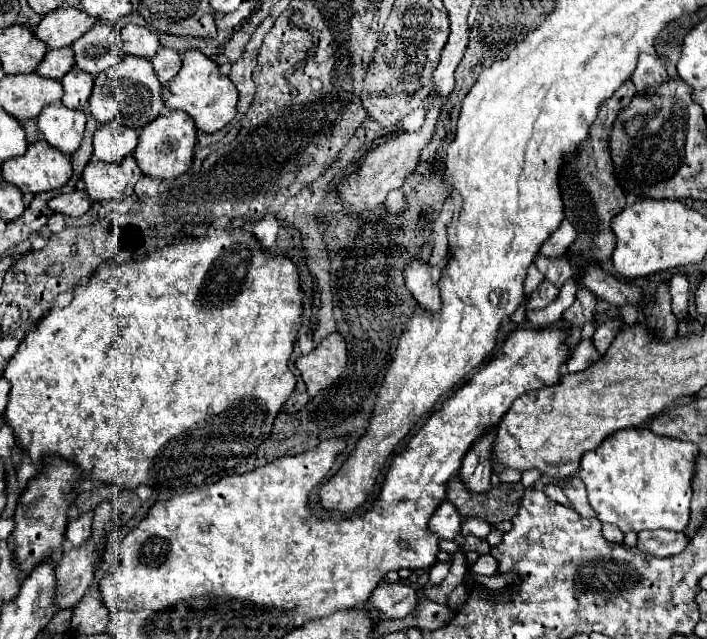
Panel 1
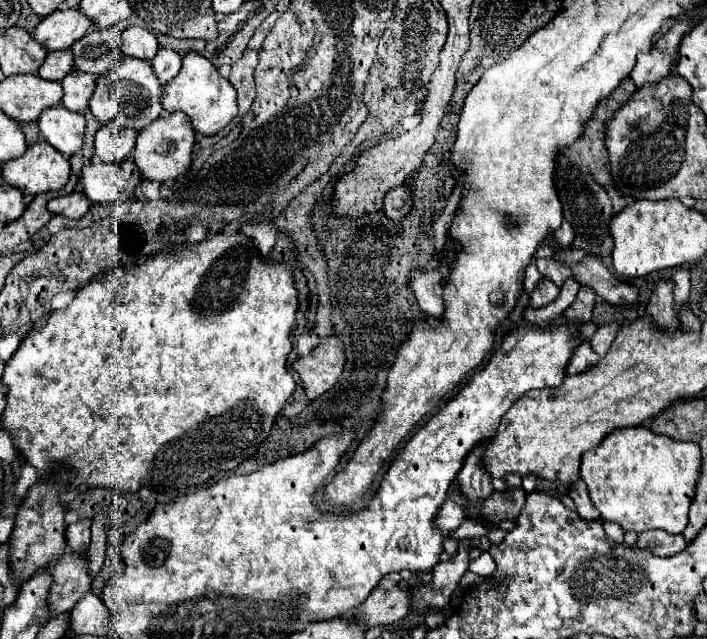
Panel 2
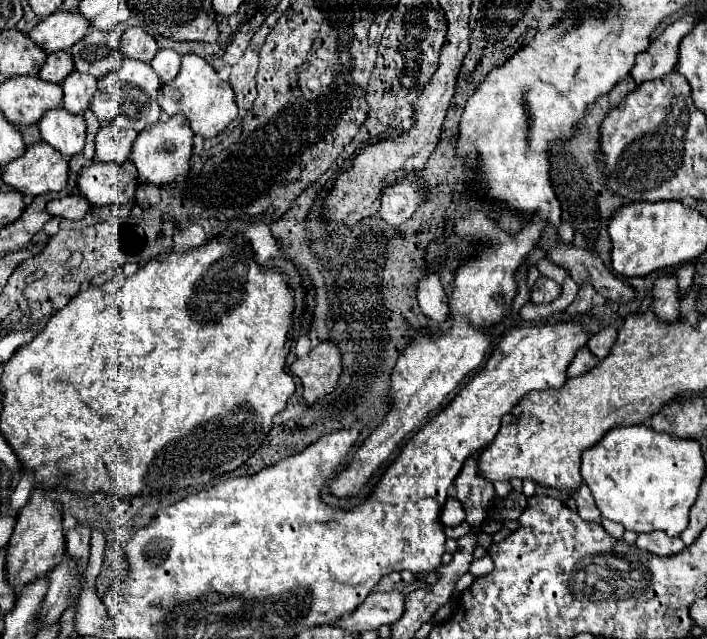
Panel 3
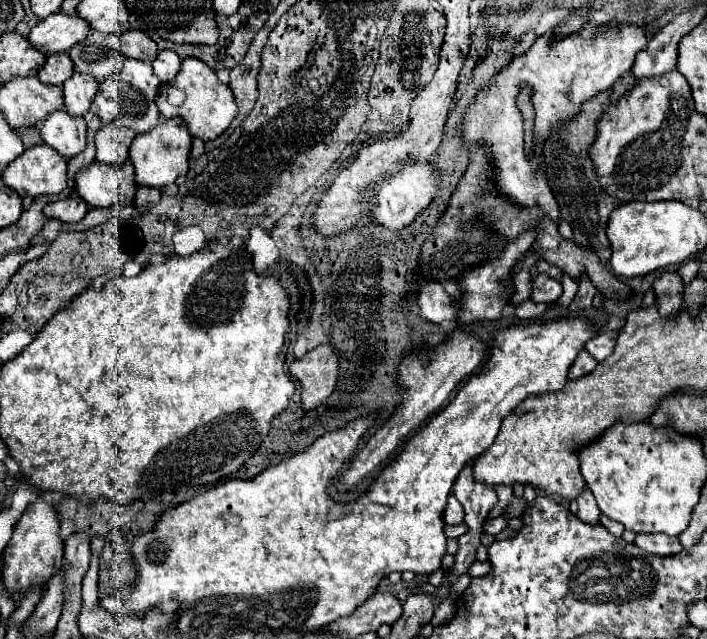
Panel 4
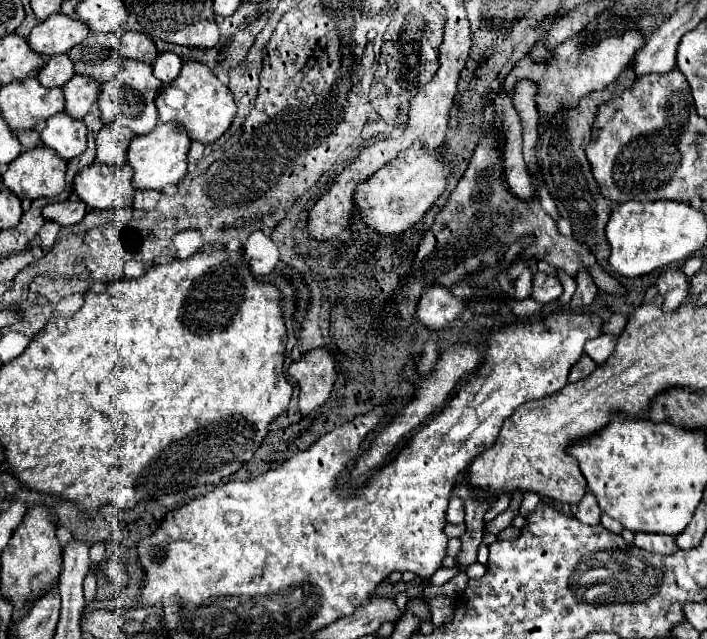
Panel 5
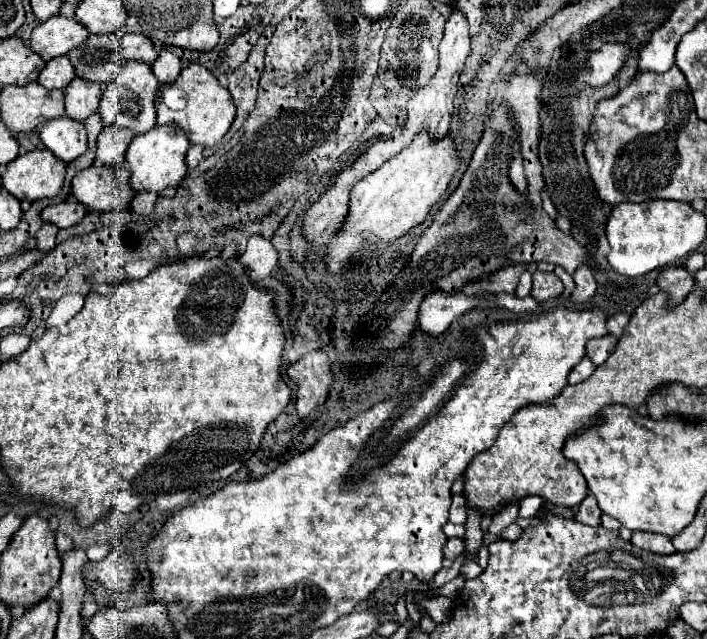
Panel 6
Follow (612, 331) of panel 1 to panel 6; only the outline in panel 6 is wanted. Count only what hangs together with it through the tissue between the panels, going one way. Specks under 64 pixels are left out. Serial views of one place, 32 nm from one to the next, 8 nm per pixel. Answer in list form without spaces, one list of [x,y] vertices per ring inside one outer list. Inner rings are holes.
[[[612,334],[602,336],[602,338],[592,338],[592,340],[588,340],[588,344],[586,344],[586,356],[588,356],[596,366],[600,366],[600,364],[604,364],[606,358],[612,354],[614,346],[616,346],[616,338],[614,338]]]

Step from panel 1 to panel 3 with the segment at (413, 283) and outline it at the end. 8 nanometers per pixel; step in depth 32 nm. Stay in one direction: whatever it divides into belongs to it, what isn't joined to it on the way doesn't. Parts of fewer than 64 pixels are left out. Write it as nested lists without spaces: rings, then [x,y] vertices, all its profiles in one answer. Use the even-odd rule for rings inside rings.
[[[428,274],[418,282],[418,306],[422,314],[434,322],[444,322],[450,318],[448,296],[440,284],[438,274]]]

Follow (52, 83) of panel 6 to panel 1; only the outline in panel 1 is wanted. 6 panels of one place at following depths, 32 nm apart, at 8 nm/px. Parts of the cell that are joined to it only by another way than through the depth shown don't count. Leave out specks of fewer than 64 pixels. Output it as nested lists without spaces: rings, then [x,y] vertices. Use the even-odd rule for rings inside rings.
[[[60,48],[60,50],[48,50],[44,60],[38,66],[38,74],[44,78],[60,80],[68,70],[74,66],[74,52],[72,48]]]

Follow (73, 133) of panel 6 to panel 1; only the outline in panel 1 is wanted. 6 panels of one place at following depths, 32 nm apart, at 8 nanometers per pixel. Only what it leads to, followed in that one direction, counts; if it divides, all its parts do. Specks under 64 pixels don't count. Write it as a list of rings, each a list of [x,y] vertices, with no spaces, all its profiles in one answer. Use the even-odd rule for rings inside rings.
[[[50,104],[38,116],[38,128],[44,140],[56,150],[70,156],[80,148],[84,134],[86,116],[80,110],[70,110],[66,106]]]

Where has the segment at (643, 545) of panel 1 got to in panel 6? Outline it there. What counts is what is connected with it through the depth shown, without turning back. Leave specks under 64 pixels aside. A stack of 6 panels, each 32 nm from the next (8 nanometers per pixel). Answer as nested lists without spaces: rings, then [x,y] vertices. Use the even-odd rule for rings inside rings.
[[[632,532],[632,540],[634,546],[656,552],[656,554],[672,554],[676,552],[676,548],[672,546],[670,538],[664,534],[640,534],[640,532]]]

